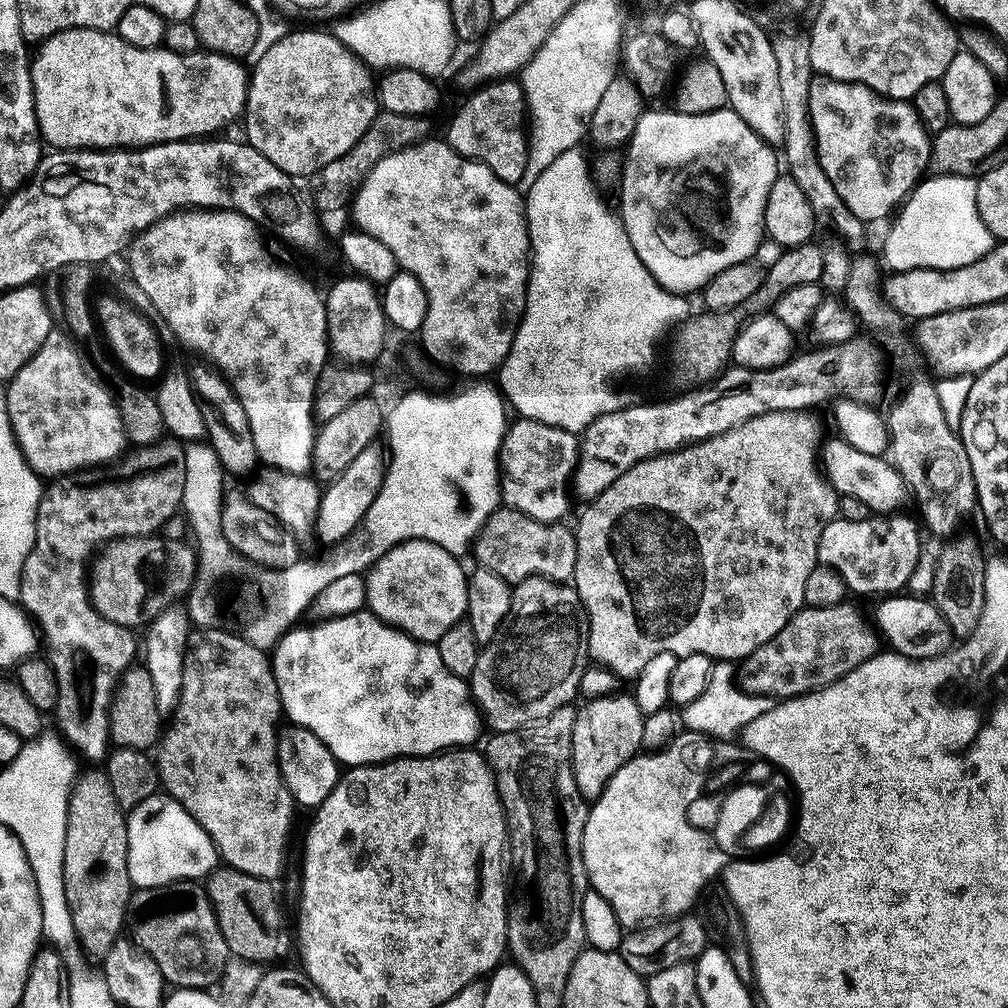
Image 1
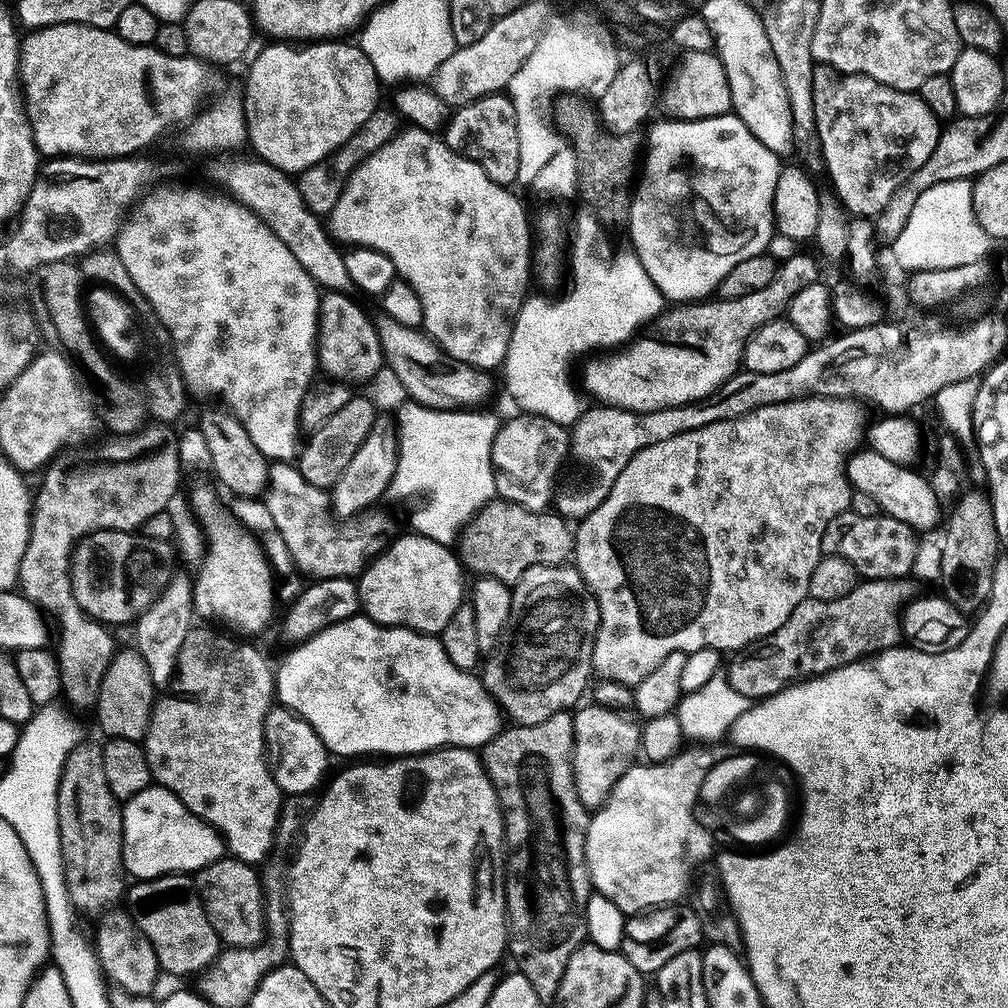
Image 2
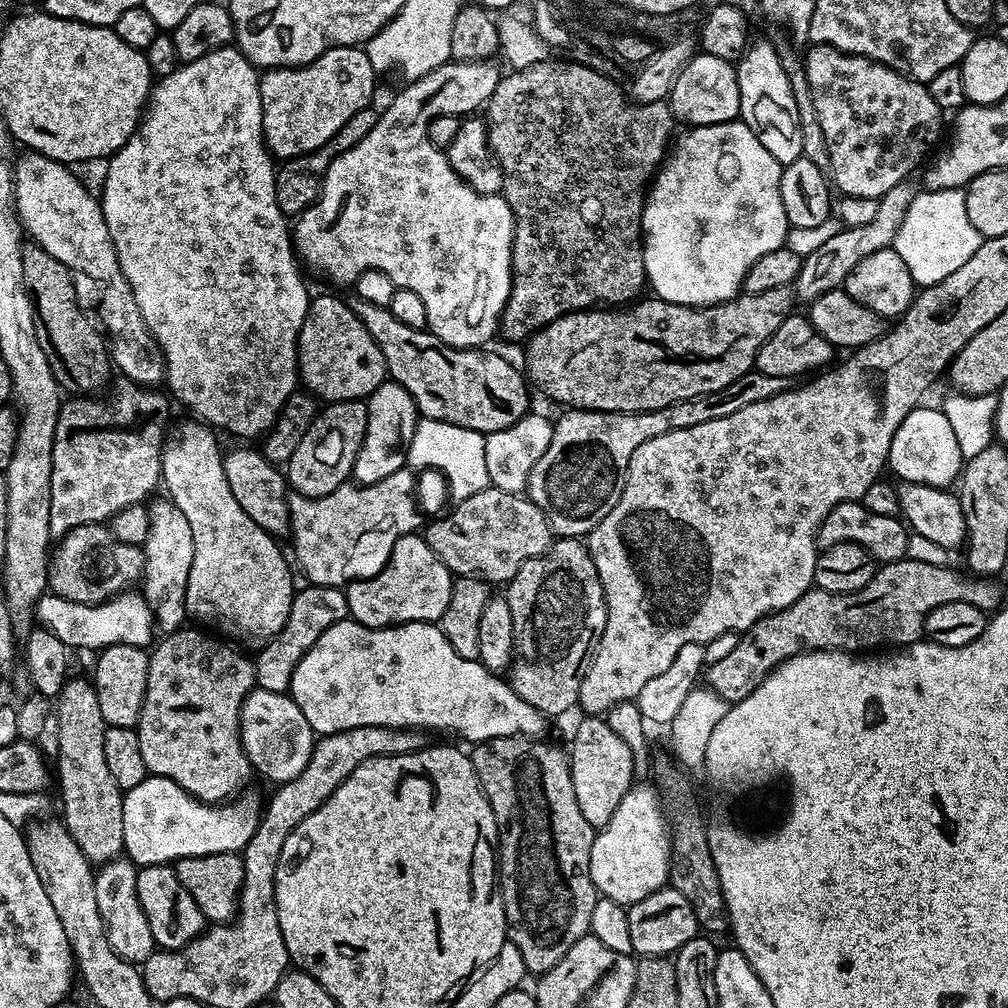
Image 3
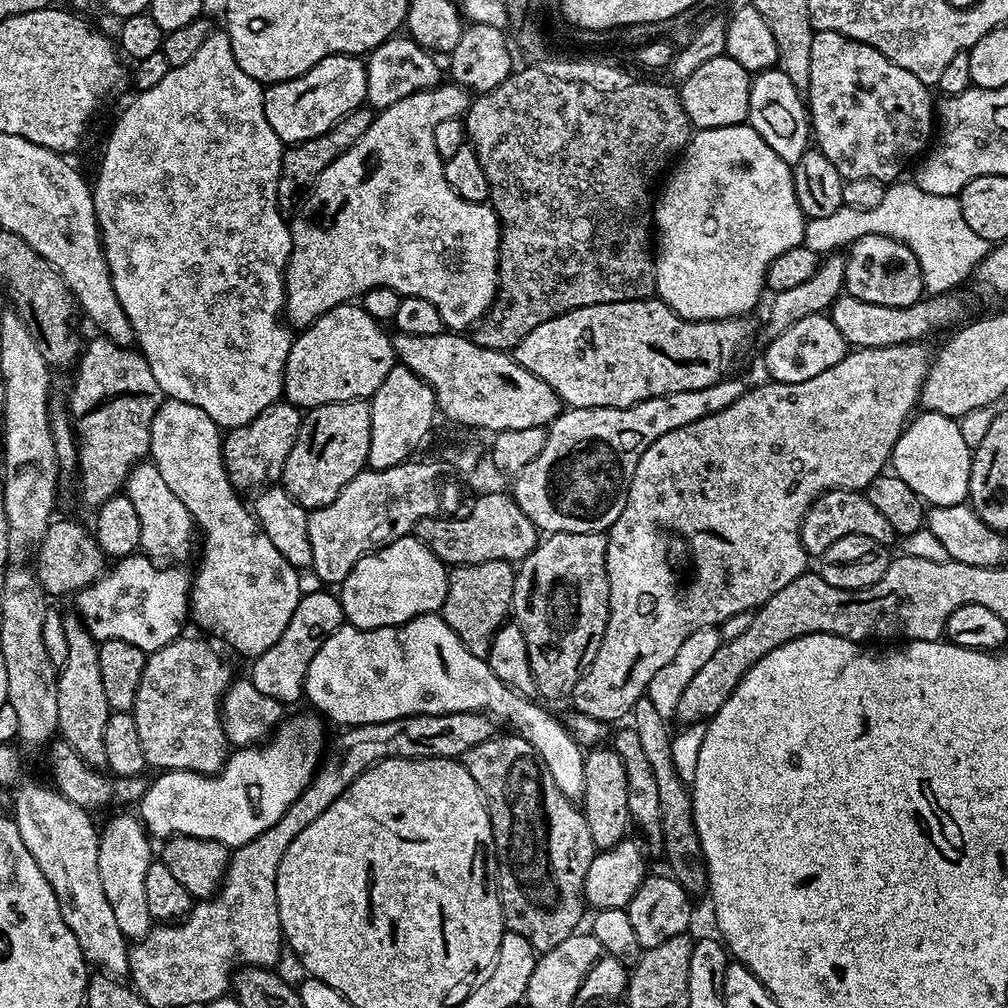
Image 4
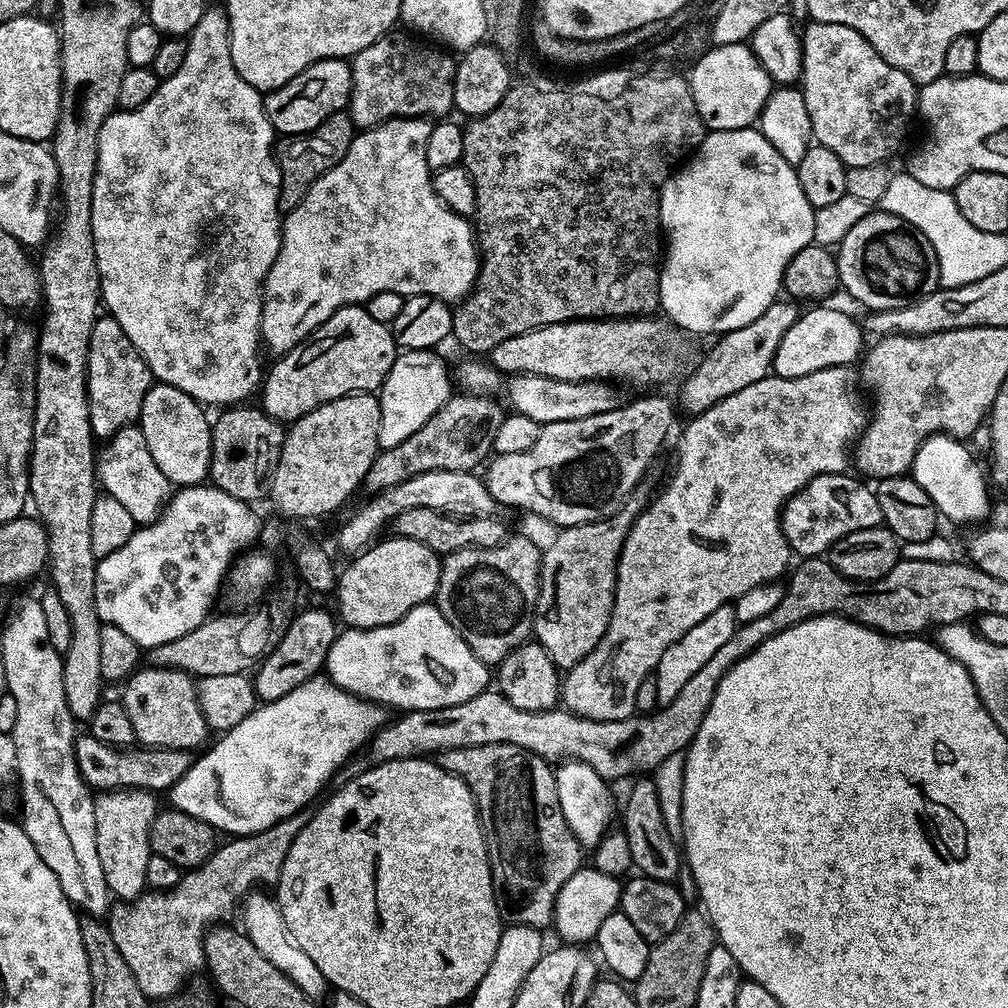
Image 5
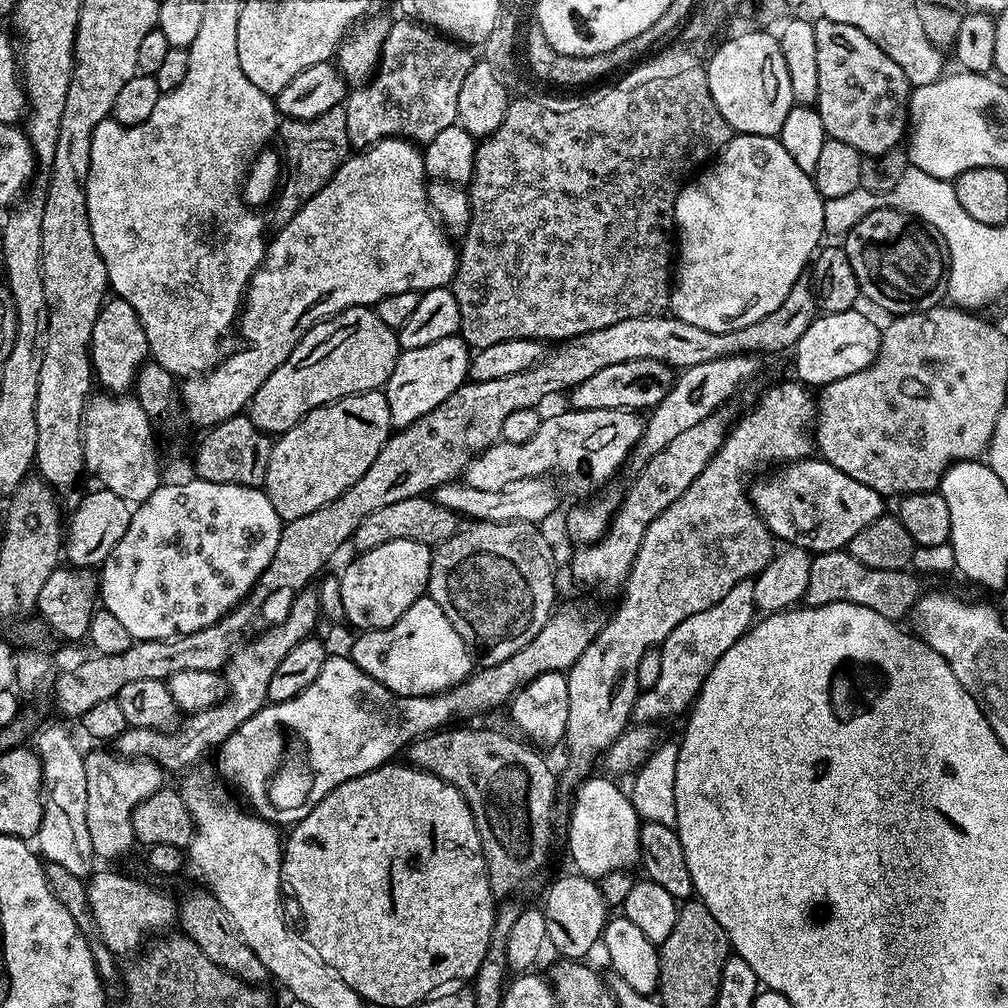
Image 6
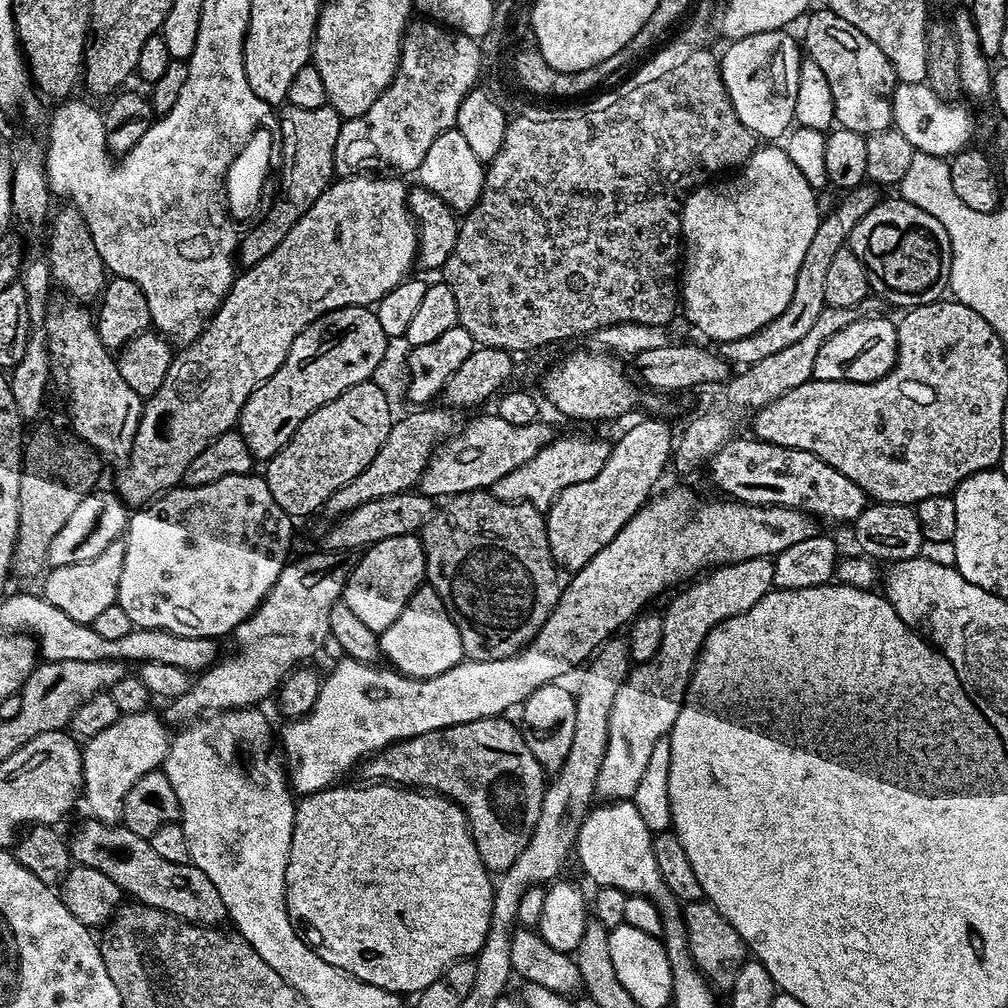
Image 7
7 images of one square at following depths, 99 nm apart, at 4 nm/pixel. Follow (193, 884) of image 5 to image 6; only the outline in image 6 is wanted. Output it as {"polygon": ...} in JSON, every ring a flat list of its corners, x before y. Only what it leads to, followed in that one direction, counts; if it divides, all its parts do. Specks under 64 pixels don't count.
{"polygon":[[96,870,93,871,87,885,90,910,94,910,96,931,117,958,128,955,131,957,139,953,149,937,153,934,167,933,171,929,168,927,177,923,177,897,172,897,170,893,163,892,152,884,143,884,142,881,135,880,132,876,123,876,120,872]]}

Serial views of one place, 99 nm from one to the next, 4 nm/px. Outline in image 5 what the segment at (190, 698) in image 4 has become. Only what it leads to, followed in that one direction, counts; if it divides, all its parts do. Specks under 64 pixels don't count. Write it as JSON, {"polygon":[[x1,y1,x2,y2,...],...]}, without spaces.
{"polygon":[[141,666,128,677,123,685,122,703,141,745,183,752,205,747,204,739,210,736,210,729,200,709,196,685,197,681,188,673,173,668]]}

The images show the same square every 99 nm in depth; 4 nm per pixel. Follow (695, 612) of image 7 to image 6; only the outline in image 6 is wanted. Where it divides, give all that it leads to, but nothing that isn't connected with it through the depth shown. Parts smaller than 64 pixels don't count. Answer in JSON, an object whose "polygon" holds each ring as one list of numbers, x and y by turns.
{"polygon":[[740,580,714,606,702,610,698,614,690,614,659,645,662,658,662,670,659,671,658,682,648,691,641,691,632,707,632,715,640,722,657,722,668,720,671,716,687,713,691,709,696,696,704,685,704,677,709,670,742,638,742,634,752,627,757,619,756,602,754,600,753,581]]}

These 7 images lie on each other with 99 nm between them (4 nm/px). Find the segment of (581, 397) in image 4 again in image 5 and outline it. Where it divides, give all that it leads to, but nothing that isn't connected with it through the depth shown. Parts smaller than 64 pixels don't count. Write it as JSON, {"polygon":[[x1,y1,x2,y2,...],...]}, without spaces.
{"polygon":[[655,315,646,316,626,316,623,318,601,318,599,320,571,320,570,322,562,322,561,324,551,324,550,326,542,326,530,330,526,334,518,334,514,338,506,338,506,342,498,342,498,346,494,346,494,350,490,354,490,363,493,368,507,374,508,376,545,376,546,378,554,378,555,380,569,380,570,382,578,382,579,380,603,380,605,382,617,382,616,380,625,380,628,384,664,384,667,380,672,380,675,376,684,378,692,371,698,363,698,355,692,349,689,333,682,328,677,328,671,320,667,318,659,318,655,320]]}

